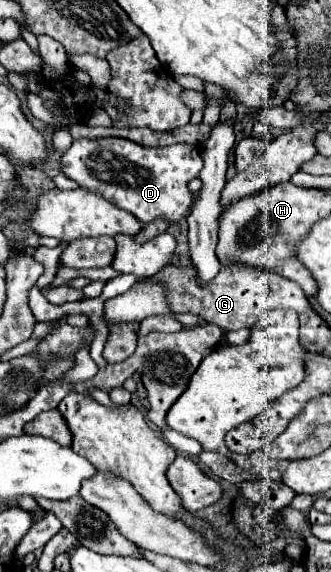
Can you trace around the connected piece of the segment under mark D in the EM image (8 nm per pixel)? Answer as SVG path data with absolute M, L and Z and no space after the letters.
M107 137L107 139L77 139L71 143L71 147L61 155L61 173L69 179L73 179L79 187L99 193L113 205L129 211L135 215L143 225L155 221L155 219L165 219L169 225L179 223L189 215L191 203L193 203L193 193L189 191L189 181L199 175L203 169L203 159L201 159L201 149L197 145L189 143L177 143L177 145L167 145L167 147L143 147L139 143L133 143L129 139L119 139L119 137Z

